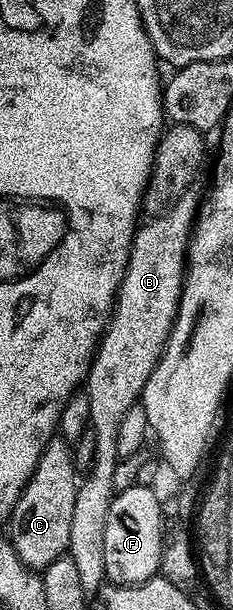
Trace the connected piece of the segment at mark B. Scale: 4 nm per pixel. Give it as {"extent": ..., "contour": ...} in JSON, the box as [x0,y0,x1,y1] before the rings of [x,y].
{"extent":[68,192,197,592],"contour":[[[191,192],[181,195],[168,210],[136,229],[125,276],[115,296],[115,309],[107,319],[107,329],[103,331],[95,348],[91,370],[85,379],[91,413],[89,427],[96,433],[96,454],[90,469],[78,483],[68,544],[69,557],[77,564],[82,587],[89,592],[98,591],[107,576],[105,519],[109,517],[109,504],[117,493],[114,484],[114,472],[120,462],[117,431],[125,412],[129,412],[129,408],[133,408],[142,399],[145,384],[163,355],[167,337],[175,323],[175,313],[179,311],[187,243],[191,241],[197,221],[197,201],[195,202],[193,195]]]}

